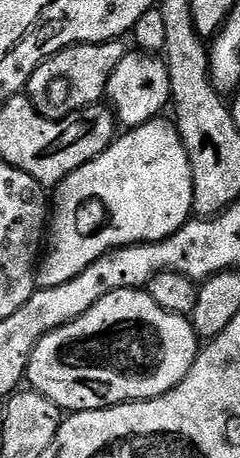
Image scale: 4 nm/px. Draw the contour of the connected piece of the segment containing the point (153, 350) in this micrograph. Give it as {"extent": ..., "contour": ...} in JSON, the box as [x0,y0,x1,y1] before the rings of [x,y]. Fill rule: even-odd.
{"extent":[27,288,199,413],"contour":[[[120,288],[114,292],[108,292],[103,298],[99,298],[99,302],[95,302],[95,306],[91,306],[87,310],[87,314],[75,318],[69,324],[63,325],[62,328],[56,328],[54,332],[48,332],[41,339],[39,346],[35,346],[35,350],[29,359],[27,384],[30,389],[43,393],[45,397],[59,405],[66,413],[103,410],[104,408],[113,408],[116,404],[154,400],[157,396],[167,394],[175,385],[183,382],[183,378],[189,373],[193,363],[197,361],[198,351],[199,337],[197,331],[193,329],[193,321],[190,317],[171,314],[167,310],[163,310],[163,306],[159,306],[159,302],[155,302],[150,298],[148,291],[135,288]]]}

